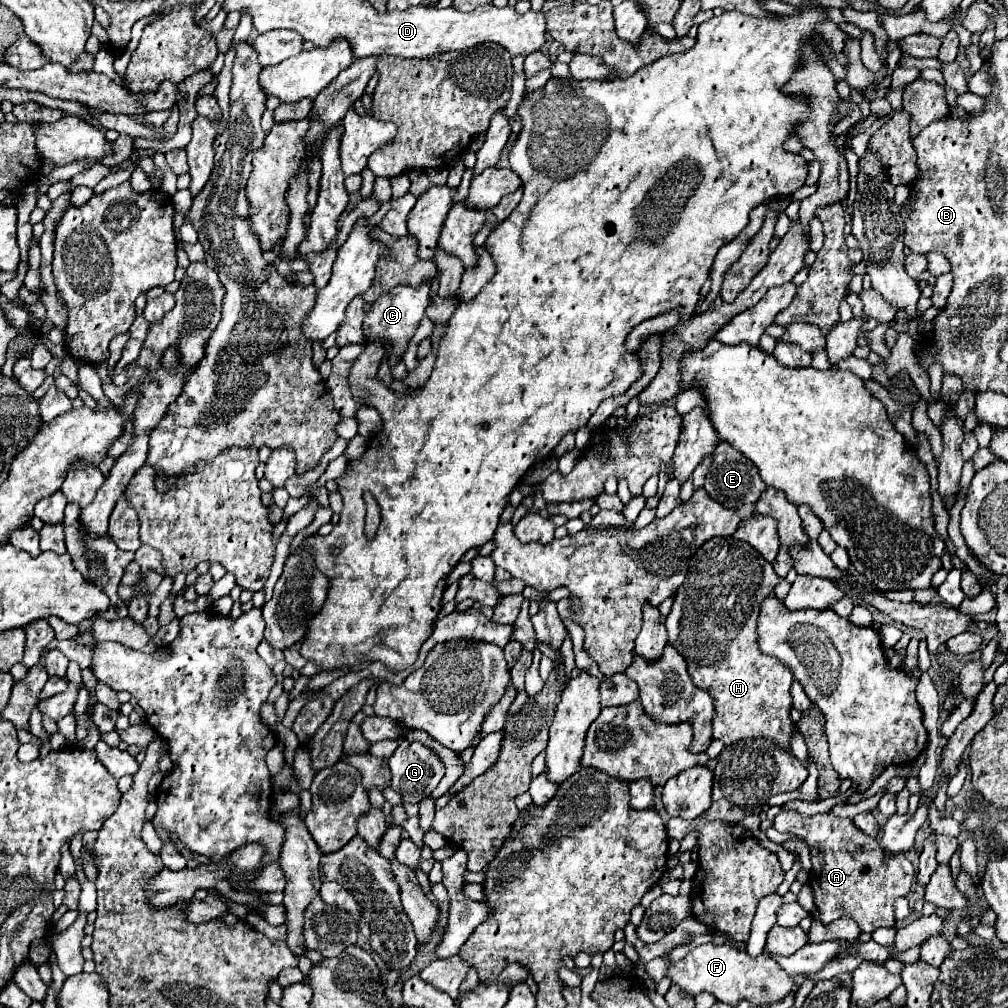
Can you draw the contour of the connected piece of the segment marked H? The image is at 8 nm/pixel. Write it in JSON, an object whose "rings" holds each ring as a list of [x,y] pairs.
{"rings":[[[715,537],[701,545],[693,555],[689,575],[677,589],[671,613],[665,619],[667,643],[673,643],[673,647],[685,657],[693,683],[707,691],[715,703],[713,739],[721,739],[725,745],[735,743],[737,739],[763,737],[781,743],[781,747],[787,747],[789,751],[791,729],[795,727],[789,717],[789,687],[793,683],[793,673],[785,667],[785,663],[771,655],[763,655],[757,647],[759,605],[773,593],[773,587],[779,581],[781,577],[775,573],[773,565],[767,563],[753,547],[733,537]]]}

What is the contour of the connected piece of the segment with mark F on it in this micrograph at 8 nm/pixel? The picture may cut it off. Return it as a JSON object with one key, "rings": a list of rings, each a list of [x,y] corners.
{"rings":[[[707,943],[691,949],[685,955],[685,959],[677,963],[669,961],[669,953],[671,951],[665,951],[661,955],[667,961],[667,977],[671,979],[673,985],[679,985],[689,995],[707,991],[727,1005],[739,1003],[741,999],[749,999],[749,1003],[767,1005],[773,1001],[777,1003],[781,997],[785,997],[791,991],[791,983],[793,983],[791,975],[787,975],[775,959],[765,955],[753,959],[729,945],[715,945],[715,943]]]}

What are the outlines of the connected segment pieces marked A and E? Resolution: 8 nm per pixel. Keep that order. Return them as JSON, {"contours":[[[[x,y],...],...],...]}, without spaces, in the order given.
{"contours":[[[[781,811],[773,819],[773,827],[779,833],[793,833],[795,837],[803,839],[811,849],[811,863],[813,863],[813,877],[809,879],[809,885],[815,893],[815,905],[817,905],[817,919],[825,925],[833,923],[841,917],[853,917],[859,923],[859,929],[863,933],[873,933],[879,927],[895,927],[893,917],[893,901],[897,897],[907,897],[913,885],[915,867],[913,863],[901,853],[901,859],[891,859],[893,855],[887,855],[887,851],[881,849],[877,839],[869,839],[869,835],[861,835],[857,827],[853,827],[851,819],[841,819],[831,813],[821,813],[813,817],[805,817],[797,811]]],[[[721,441],[715,449],[715,459],[705,477],[705,491],[721,505],[725,505],[729,509],[739,509],[741,505],[755,503],[759,499],[759,495],[765,491],[765,483],[759,477],[757,467],[743,453],[735,451],[729,443]]]]}

